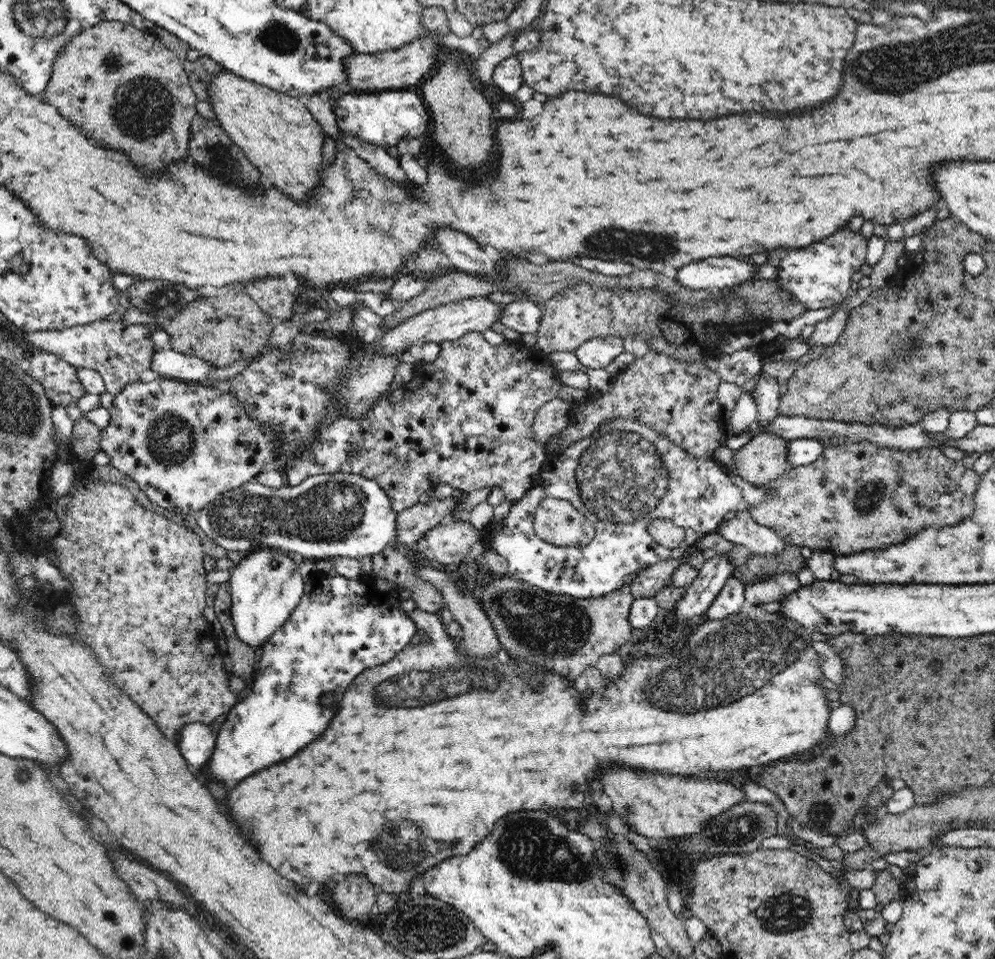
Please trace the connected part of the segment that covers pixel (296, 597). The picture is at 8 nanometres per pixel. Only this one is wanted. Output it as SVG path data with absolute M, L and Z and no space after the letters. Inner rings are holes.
M260 548L252 552L252 556L244 558L232 569L229 585L231 588L231 614L234 629L239 640L256 650L270 635L289 620L291 612L298 606L304 594L304 580L300 567L288 555L280 550Z

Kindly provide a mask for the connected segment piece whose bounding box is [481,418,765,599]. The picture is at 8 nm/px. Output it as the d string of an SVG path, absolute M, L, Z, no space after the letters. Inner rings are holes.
M620 418L602 424L595 439L588 438L588 442L580 442L580 446L576 446L574 442L563 452L548 456L532 488L512 503L508 516L501 520L501 525L492 520L481 532L481 541L506 559L508 576L524 581L527 586L579 599L598 598L626 588L637 573L657 562L682 557L687 548L695 546L700 538L717 532L728 512L747 510L752 503L758 503L764 497L761 486L757 488L736 474L731 474L714 458L689 458L684 450L677 448L672 441L665 440L656 430L648 428L648 425ZM548 497L570 501L589 519L595 528L592 542L583 546L556 546L537 537L533 529L535 510L537 504ZM658 518L671 520L684 528L684 540L678 548L669 549L656 543L648 532L650 521Z

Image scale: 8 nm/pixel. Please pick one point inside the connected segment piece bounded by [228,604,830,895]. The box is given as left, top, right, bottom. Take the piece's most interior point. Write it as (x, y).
(346, 805)

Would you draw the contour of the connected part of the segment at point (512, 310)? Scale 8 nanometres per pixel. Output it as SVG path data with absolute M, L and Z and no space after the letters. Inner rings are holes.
M530 300L511 302L507 304L506 313L502 314L504 326L521 334L536 334L542 318L542 306Z

